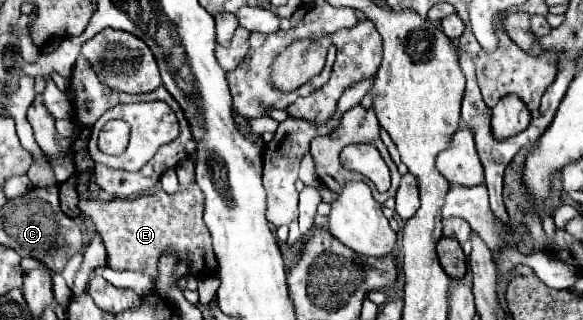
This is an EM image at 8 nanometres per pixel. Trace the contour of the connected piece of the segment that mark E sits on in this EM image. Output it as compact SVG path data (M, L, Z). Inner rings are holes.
M198 185L180 189L174 195L162 189L152 195L134 199L80 199L80 209L92 217L108 253L108 265L120 271L144 271L150 277L156 275L158 257L164 249L174 249L180 259L190 259L190 271L196 279L216 273L216 257L212 253L212 241L208 227L204 225L204 195Z

